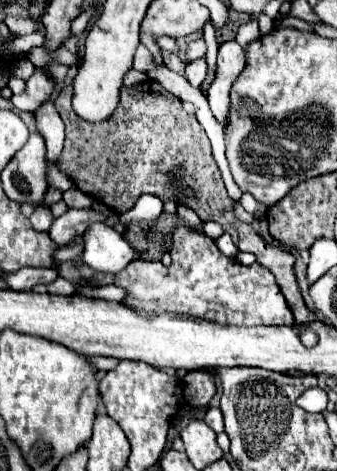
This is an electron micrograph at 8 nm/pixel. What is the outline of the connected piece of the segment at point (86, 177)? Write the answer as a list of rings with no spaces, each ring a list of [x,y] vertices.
[[[151,82],[149,92],[139,96],[135,96],[131,88],[123,86],[115,112],[97,124],[73,114],[71,98],[73,86],[69,84],[61,90],[53,104],[65,124],[63,170],[71,174],[71,180],[79,190],[91,194],[97,202],[109,206],[117,214],[131,210],[141,194],[153,194],[161,198],[161,202],[173,200],[177,206],[191,208],[203,222],[213,220],[235,226],[239,234],[238,250],[255,254],[257,262],[273,272],[281,294],[295,316],[295,322],[307,324],[317,320],[315,314],[307,310],[299,294],[293,274],[293,254],[267,244],[251,224],[245,224],[235,216],[235,200],[231,200],[227,194],[219,166],[211,154],[211,142],[197,118],[185,114],[177,96],[161,88],[157,82]]]

